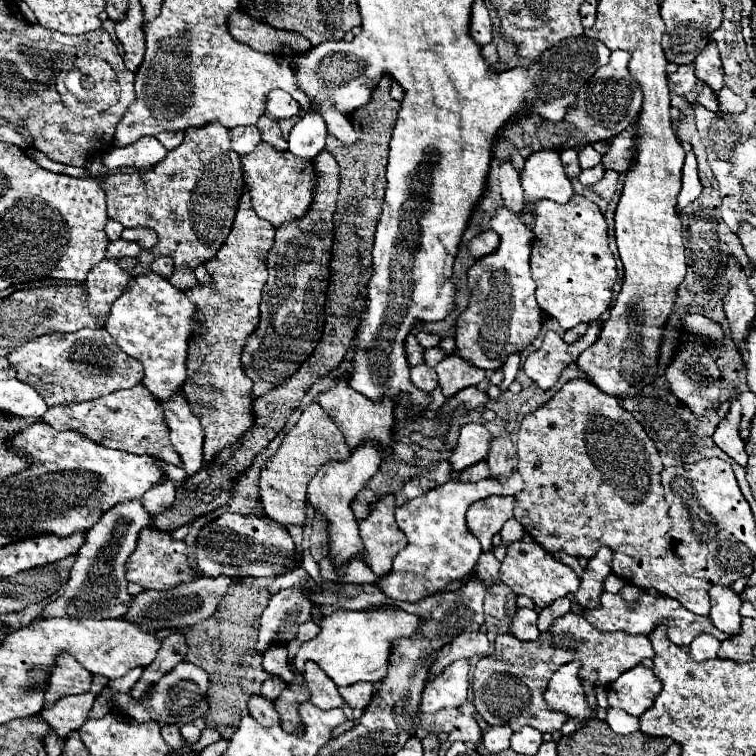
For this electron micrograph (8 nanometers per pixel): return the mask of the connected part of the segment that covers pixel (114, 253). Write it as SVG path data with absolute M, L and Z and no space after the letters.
M117 239L117 241L109 241L105 257L107 259L121 259L121 257L137 257L139 253L141 253L139 245L133 245L129 241Z

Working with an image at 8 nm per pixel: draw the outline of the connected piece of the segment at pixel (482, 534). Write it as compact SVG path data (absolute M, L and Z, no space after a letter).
M487 497L469 507L467 525L469 531L481 541L483 551L491 551L491 537L501 531L503 523L513 517L513 509L517 507L515 497Z

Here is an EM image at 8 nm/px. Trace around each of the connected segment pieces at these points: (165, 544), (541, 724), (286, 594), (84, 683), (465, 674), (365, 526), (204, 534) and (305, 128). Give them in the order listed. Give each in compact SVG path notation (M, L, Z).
M145 527L139 533L137 547L127 561L127 573L129 581L141 585L143 589L153 589L153 591L169 591L181 583L197 579L189 561L187 545L183 541L175 541L171 537L171 531L159 531L155 527Z
M567 613L559 617L535 641L519 641L511 633L501 633L495 639L495 651L481 657L473 673L473 703L477 713L489 725L507 725L513 731L529 725L541 733L555 733L567 721L565 713L551 709L543 697L553 673L573 661L581 663L581 681L589 685L611 685L621 673L633 669L641 659L653 657L649 637L627 633L603 633L593 629L583 615Z
M309 579L291 589L279 591L269 599L259 623L259 635L255 643L257 653L265 653L269 645L287 645L297 637L297 627L311 619L311 601L307 599L307 589L315 581Z
M61 653L55 659L55 669L49 677L49 689L45 693L45 707L49 709L61 697L89 691L91 679L93 675L81 665L77 665L77 661L71 655Z
M465 659L453 661L443 669L443 673L435 675L423 691L421 711L435 713L443 707L459 707L467 701L469 687L469 663Z
M387 495L375 503L369 517L359 521L359 533L361 533L361 541L367 549L367 563L373 569L373 573L387 575L391 571L395 555L407 545L405 533L395 523L395 499L393 499L393 495Z
M225 513L207 523L197 537L197 567L205 577L273 577L293 571L299 555L289 531L281 525L267 523L259 517Z
M307 111L291 129L289 135L289 151L303 159L313 159L321 149L325 149L327 129L321 125L319 113Z

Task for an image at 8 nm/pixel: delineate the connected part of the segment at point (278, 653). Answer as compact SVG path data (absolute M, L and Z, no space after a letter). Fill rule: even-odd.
M269 649L269 653L263 655L263 669L269 675L283 679L285 683L293 681L293 673L287 663L287 649Z

